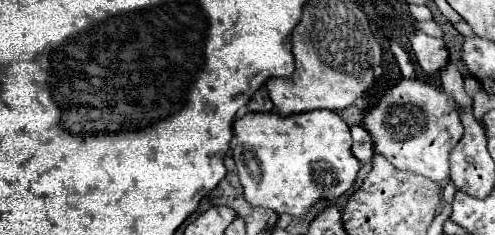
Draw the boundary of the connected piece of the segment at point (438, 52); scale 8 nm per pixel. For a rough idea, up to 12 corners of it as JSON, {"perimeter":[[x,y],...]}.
{"perimeter":[[422,31],[410,37],[420,67],[440,71],[448,63],[442,39]]}

